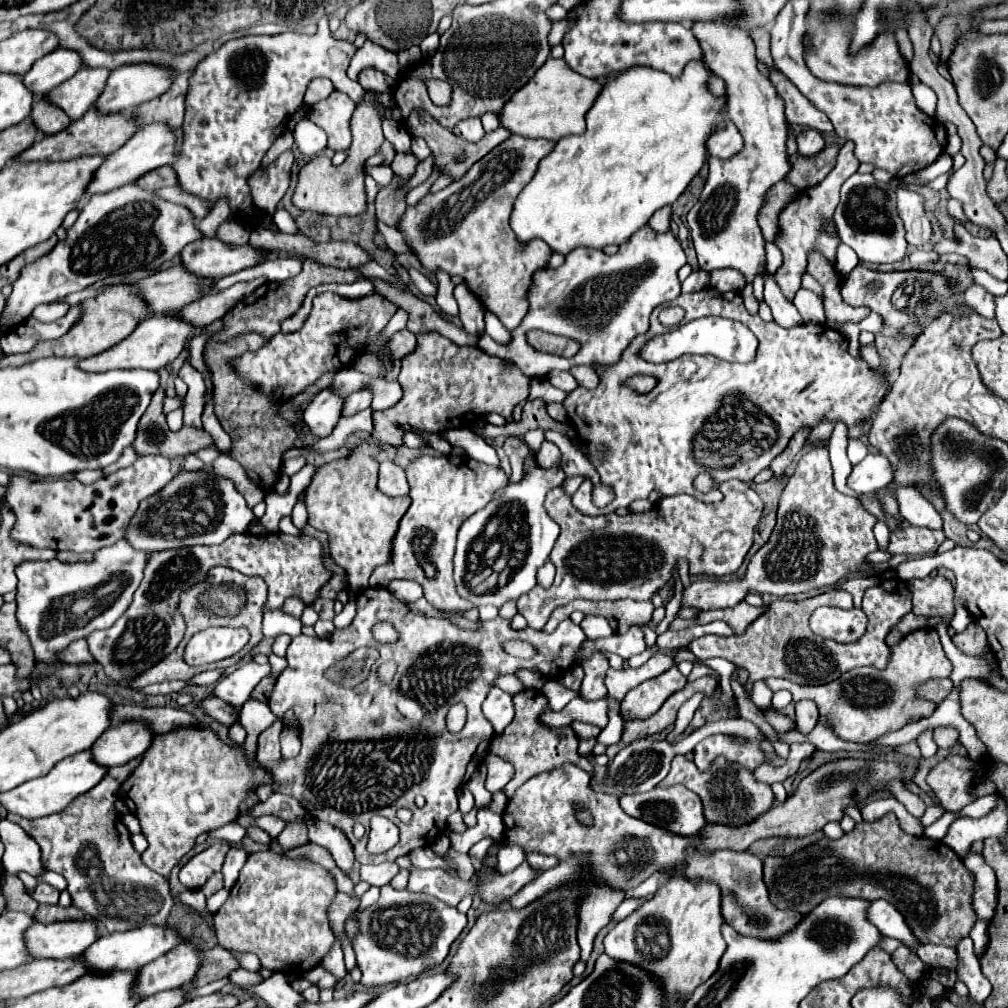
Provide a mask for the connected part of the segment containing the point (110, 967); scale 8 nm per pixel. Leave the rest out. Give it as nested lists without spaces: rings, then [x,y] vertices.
[[[142,927],[136,931],[124,931],[124,933],[106,933],[102,935],[90,949],[82,953],[86,967],[90,971],[138,971],[146,963],[158,959],[160,955],[172,951],[178,943],[182,943],[184,937],[174,931],[172,927]]]

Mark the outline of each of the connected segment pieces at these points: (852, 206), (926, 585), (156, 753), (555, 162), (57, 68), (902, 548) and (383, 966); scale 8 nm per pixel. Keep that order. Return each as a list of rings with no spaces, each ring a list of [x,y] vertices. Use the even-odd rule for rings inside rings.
[[[856,173],[842,185],[834,221],[842,243],[852,247],[862,263],[896,263],[904,259],[908,241],[904,239],[904,225],[896,211],[896,191],[892,185],[876,181],[874,175]]]
[[[942,575],[907,581],[912,591],[914,615],[944,615],[954,607],[954,587]]]
[[[180,727],[154,737],[140,767],[122,783],[120,799],[138,817],[150,843],[142,861],[168,877],[172,867],[194,847],[200,833],[232,823],[240,815],[240,805],[248,799],[248,793],[272,783],[272,775],[256,759],[248,761],[242,747],[222,743],[210,729]]]
[[[704,59],[700,61],[690,61],[686,67],[684,67],[684,73],[680,77],[672,77],[664,71],[656,71],[656,69],[650,69],[650,67],[632,67],[624,73],[620,73],[616,79],[608,81],[596,103],[592,105],[592,109],[586,113],[586,123],[588,123],[588,129],[586,133],[582,135],[570,135],[570,137],[564,137],[556,143],[554,151],[544,159],[544,163],[540,165],[536,177],[532,179],[532,183],[528,187],[524,187],[524,191],[518,195],[516,199],[516,205],[514,205],[514,211],[512,211],[512,217],[510,217],[510,225],[514,229],[514,233],[518,235],[518,239],[522,243],[534,239],[534,237],[540,237],[544,239],[556,253],[570,253],[572,249],[576,247],[594,247],[594,249],[602,249],[606,245],[620,245],[624,243],[632,233],[636,233],[640,227],[644,227],[648,223],[648,219],[662,207],[666,205],[672,205],[682,193],[684,189],[688,187],[688,183],[698,175],[698,171],[704,167],[704,163],[708,161],[708,149],[706,149],[706,141],[708,137],[718,131],[718,129],[724,129],[726,125],[726,95],[724,97],[716,97],[710,93],[708,89],[708,79],[714,75],[714,71],[706,65]]]
[[[56,49],[32,65],[24,75],[24,85],[28,85],[36,95],[44,95],[70,79],[82,65],[80,53],[72,49]]]
[[[906,525],[890,533],[890,541],[886,551],[890,555],[924,555],[934,553],[938,545],[944,541],[944,531],[932,531],[924,527]]]
[[[390,885],[380,889],[380,899],[374,907],[358,913],[360,931],[352,941],[356,961],[362,971],[360,983],[364,987],[378,987],[386,983],[406,981],[408,977],[424,973],[428,967],[440,965],[454,939],[466,927],[466,915],[444,901],[412,891],[396,891]],[[384,943],[410,943],[410,953],[398,953]]]

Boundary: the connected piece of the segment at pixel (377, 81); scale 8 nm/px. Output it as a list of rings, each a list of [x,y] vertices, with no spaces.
[[[364,69],[360,73],[360,79],[358,81],[360,81],[360,85],[364,89],[374,89],[374,91],[394,91],[396,85],[398,85],[396,79],[388,77],[382,71],[376,71],[376,69]]]

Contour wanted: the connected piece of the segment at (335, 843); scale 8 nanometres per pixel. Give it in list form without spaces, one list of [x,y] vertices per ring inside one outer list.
[[[308,819],[308,839],[324,849],[330,851],[334,857],[336,865],[348,873],[350,867],[354,865],[354,853],[348,837],[338,829],[332,827],[330,823],[324,823],[320,819]]]

